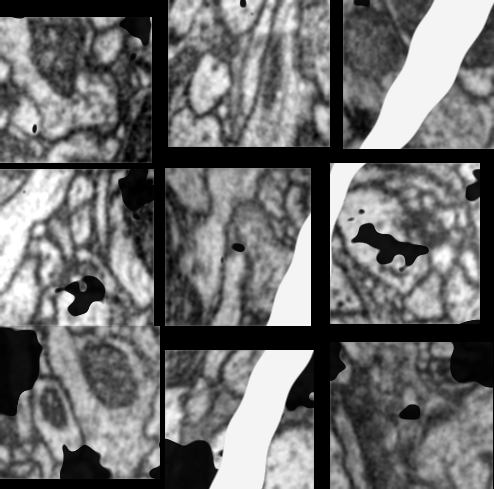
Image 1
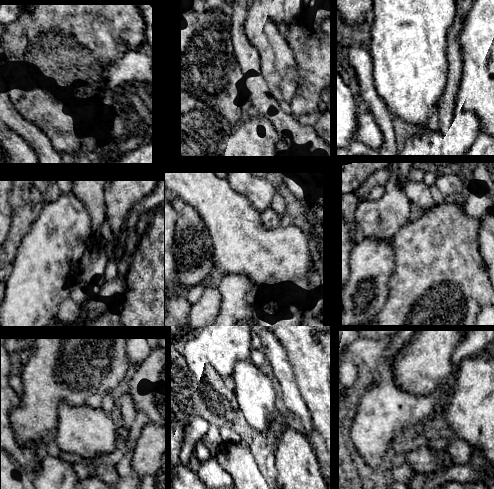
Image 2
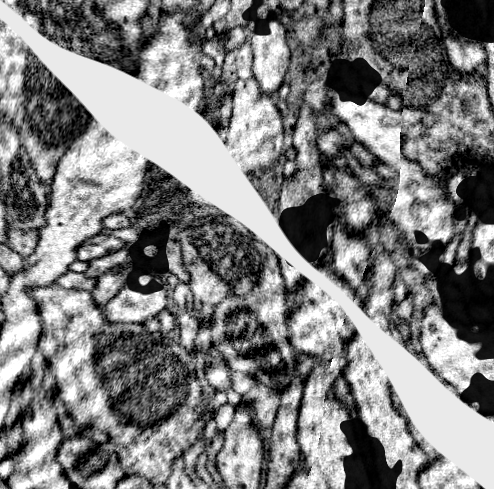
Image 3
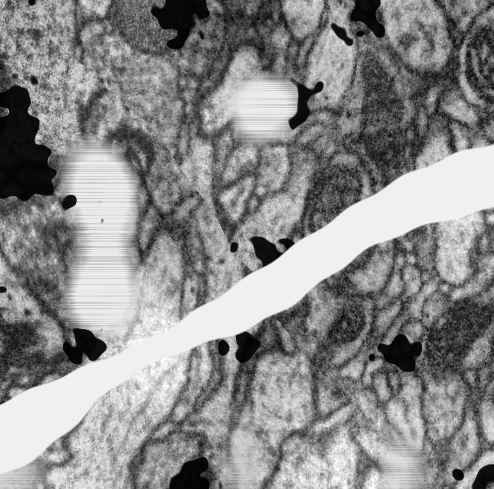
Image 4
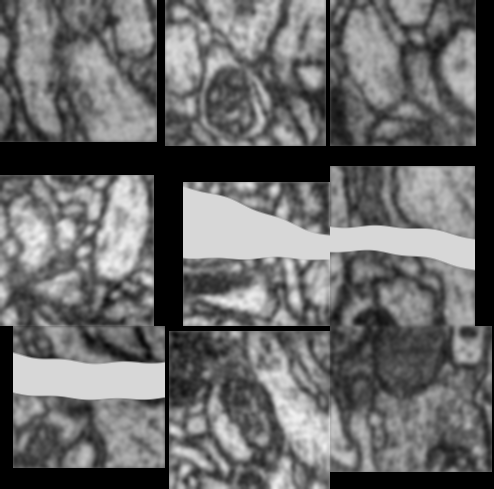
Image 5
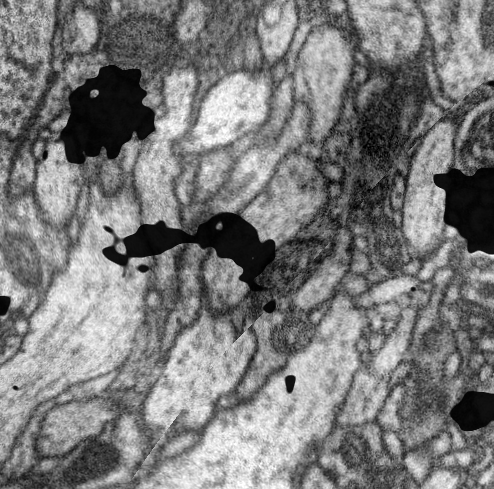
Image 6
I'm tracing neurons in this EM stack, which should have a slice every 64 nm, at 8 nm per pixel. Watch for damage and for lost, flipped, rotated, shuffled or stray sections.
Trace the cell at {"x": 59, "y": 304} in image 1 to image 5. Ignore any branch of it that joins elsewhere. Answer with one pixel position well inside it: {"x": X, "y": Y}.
{"x": 122, "y": 228}

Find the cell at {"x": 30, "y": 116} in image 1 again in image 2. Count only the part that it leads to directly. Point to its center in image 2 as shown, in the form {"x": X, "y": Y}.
{"x": 202, "y": 312}

